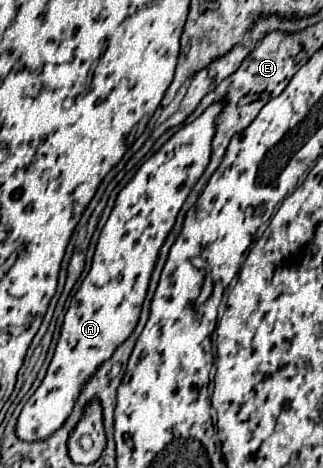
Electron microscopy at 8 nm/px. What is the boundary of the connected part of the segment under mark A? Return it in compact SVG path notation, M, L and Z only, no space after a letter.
M214 103L196 121L184 125L118 193L116 205L96 245L92 273L88 273L82 281L82 287L76 291L76 299L72 297L70 309L64 317L62 333L46 377L36 393L26 401L18 417L16 435L20 439L34 441L52 435L70 415L80 393L80 385L134 331L146 297L150 271L156 263L156 247L160 249L164 243L184 199L208 165L210 141L214 137L214 117L220 109L222 105Z

